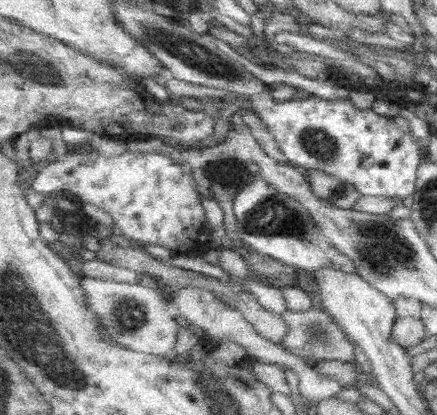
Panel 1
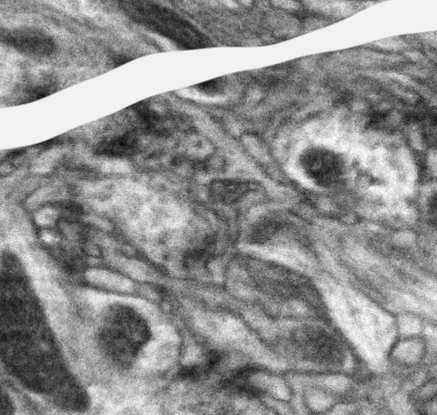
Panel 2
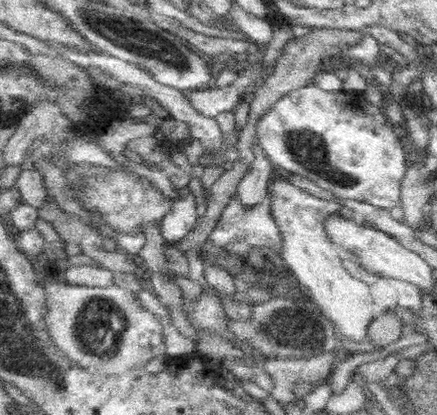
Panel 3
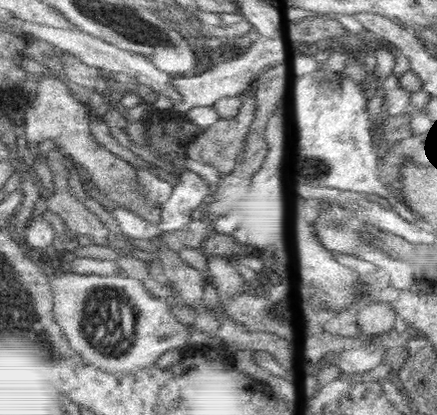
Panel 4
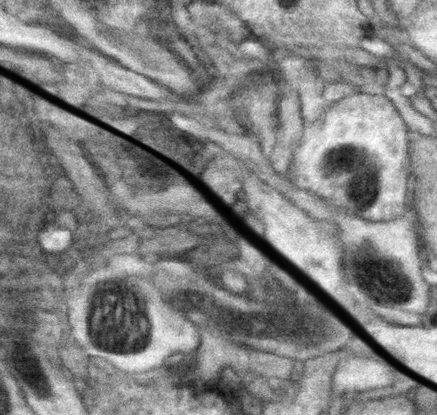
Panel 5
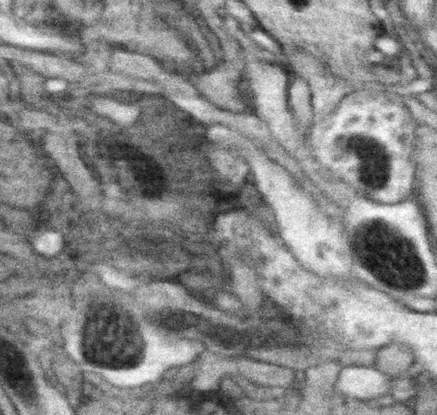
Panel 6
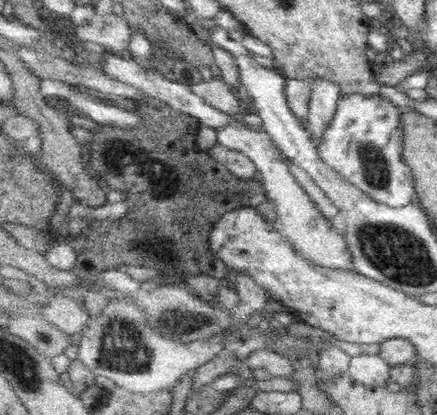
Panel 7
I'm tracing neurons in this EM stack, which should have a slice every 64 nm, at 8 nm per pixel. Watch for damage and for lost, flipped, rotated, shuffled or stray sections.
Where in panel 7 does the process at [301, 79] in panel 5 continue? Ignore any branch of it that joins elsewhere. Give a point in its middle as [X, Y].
[326, 98]

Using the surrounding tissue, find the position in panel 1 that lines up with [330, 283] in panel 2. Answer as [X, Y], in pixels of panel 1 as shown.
[324, 269]

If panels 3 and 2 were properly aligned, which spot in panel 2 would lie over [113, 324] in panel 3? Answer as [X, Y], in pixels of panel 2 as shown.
[133, 335]

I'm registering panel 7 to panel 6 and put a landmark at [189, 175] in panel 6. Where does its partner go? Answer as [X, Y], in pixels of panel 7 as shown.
[202, 175]

